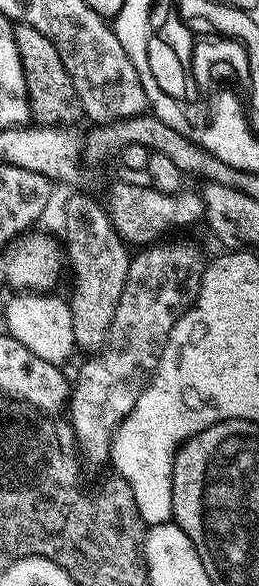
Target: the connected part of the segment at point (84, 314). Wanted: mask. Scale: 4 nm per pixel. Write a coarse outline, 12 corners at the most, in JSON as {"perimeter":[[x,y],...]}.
{"perimeter":[[105,206],[62,211],[74,345],[104,345],[132,251]]}

